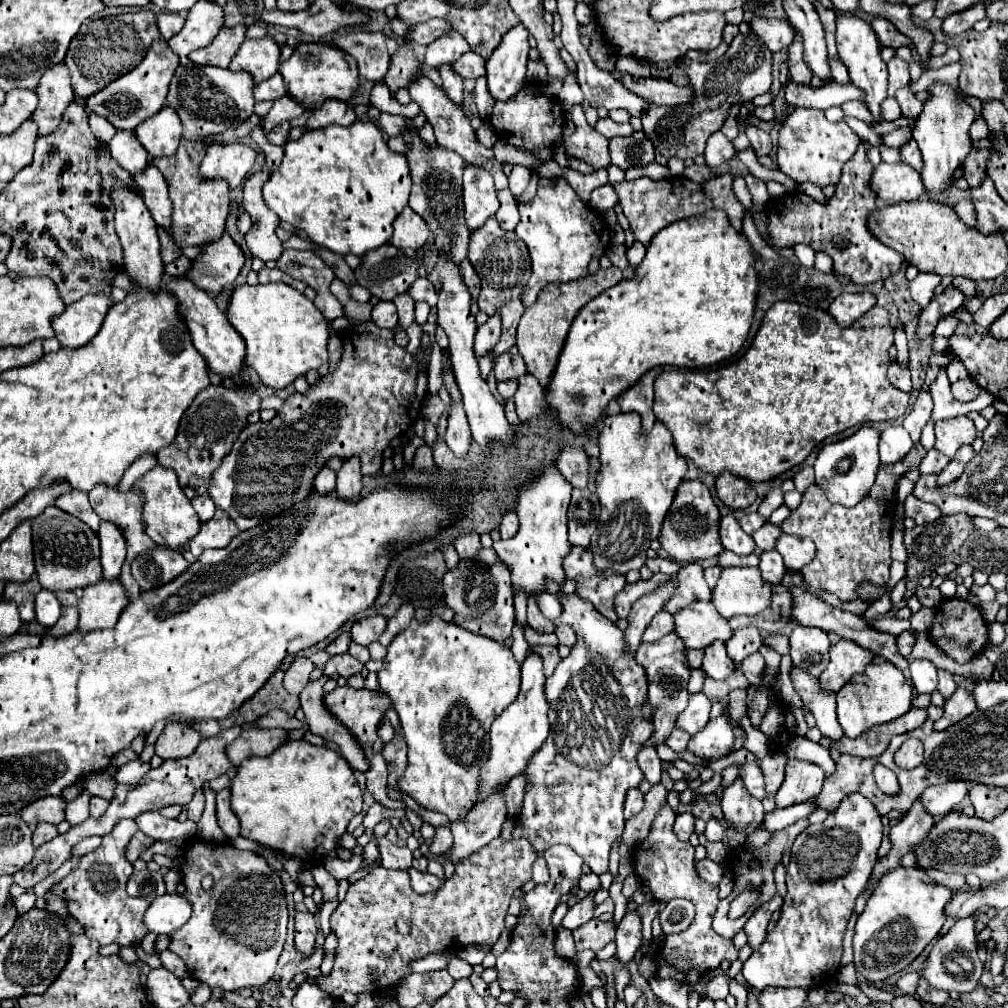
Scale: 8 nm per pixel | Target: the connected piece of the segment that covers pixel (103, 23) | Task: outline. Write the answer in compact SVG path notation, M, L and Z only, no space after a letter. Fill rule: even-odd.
M139 10L139 12L117 14L117 16L83 22L75 40L71 40L65 56L65 64L71 70L75 94L79 94L81 98L87 98L103 90L109 82L133 70L145 58L149 46L159 38L161 38L161 32L157 28L157 20L151 10Z

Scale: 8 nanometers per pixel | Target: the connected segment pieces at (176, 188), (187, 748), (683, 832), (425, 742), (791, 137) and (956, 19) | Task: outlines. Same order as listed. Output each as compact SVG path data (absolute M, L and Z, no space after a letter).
M181 140L177 152L167 158L153 158L169 184L169 198L173 200L173 240L177 246L203 246L219 240L225 232L225 218L229 212L229 188L225 180L205 180L199 176L199 166L205 156L205 140Z
M173 722L163 730L159 740L155 742L155 754L161 756L163 760L191 756L191 752L195 752L199 742L201 742L199 732L195 732L185 724Z
M679 812L677 820L675 820L675 826L673 826L673 832L677 834L677 838L679 840L689 840L693 830L695 830L695 816L691 812Z
M429 616L425 624L409 626L399 632L387 646L383 664L383 670L377 674L379 688L391 698L409 744L409 766L399 788L421 806L443 812L449 820L461 820L477 800L475 790L479 786L479 768L483 766L483 760L487 760L487 732L493 720L519 694L519 664L513 658L511 648L503 642L467 632L455 622L445 622L439 616Z
M795 108L779 130L777 162L779 170L793 178L797 184L813 182L817 186L837 184L841 168L857 152L859 136L845 122L829 122L823 110Z
M975 4L975 6L971 6L971 8L965 10L965 12L947 16L947 18L943 20L941 30L943 30L947 36L959 36L959 34L971 30L971 26L973 26L977 20L983 20L983 18L985 18L985 6L983 6L983 4Z

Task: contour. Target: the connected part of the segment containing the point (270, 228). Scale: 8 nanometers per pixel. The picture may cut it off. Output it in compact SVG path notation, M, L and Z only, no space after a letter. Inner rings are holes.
M263 164L255 174L251 174L243 186L243 202L245 210L253 220L251 230L245 234L245 242L253 256L261 260L277 260L283 252L279 238L275 236L275 228L279 226L279 216L267 208L261 196L263 184L269 180L271 170Z

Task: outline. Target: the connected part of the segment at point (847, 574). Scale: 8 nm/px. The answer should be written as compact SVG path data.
M915 444L913 450L899 462L895 464L881 464L877 472L877 480L869 492L873 498L871 504L875 510L839 510L839 504L823 502L823 490L817 484L811 484L807 492L803 494L803 500L799 508L795 508L789 518L781 524L783 532L809 538L817 546L817 556L803 566L799 572L803 576L803 582L811 592L823 590L829 594L835 594L843 602L853 602L859 600L857 586L861 582L869 582L879 586L885 586L889 580L889 566L891 566L891 556L889 556L889 542L891 542L891 528L895 522L895 506L897 506L897 496L895 496L895 486L897 480L909 470L923 460L925 448L921 444Z

